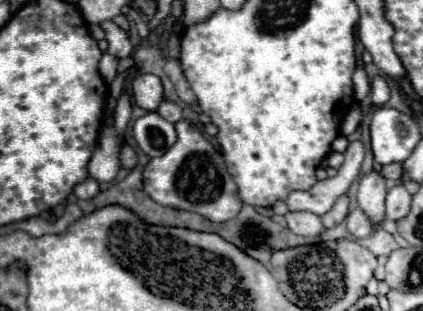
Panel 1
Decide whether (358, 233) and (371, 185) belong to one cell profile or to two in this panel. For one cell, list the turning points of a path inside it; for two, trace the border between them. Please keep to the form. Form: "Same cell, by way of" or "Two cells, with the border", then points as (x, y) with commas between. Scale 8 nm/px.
Two cells, with the border (356, 205), (358, 205), (362, 209), (362, 212), (365, 212), (365, 215), (367, 217), (369, 217), (370, 224), (372, 224), (372, 230)

